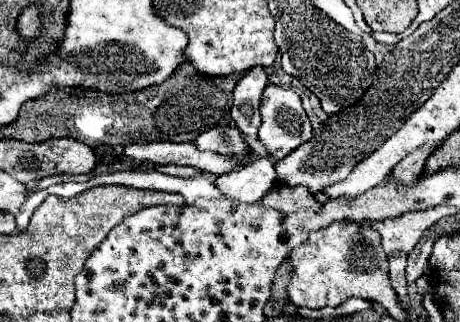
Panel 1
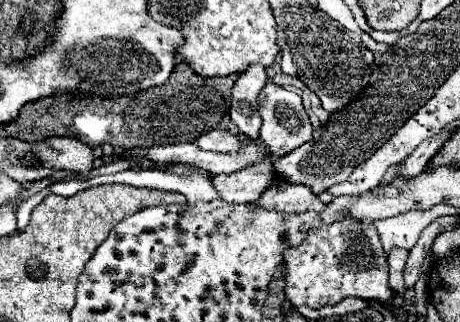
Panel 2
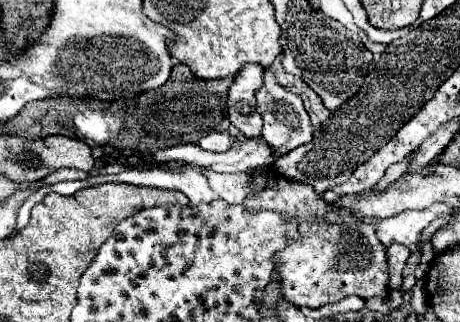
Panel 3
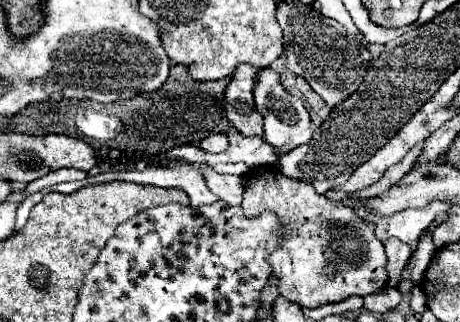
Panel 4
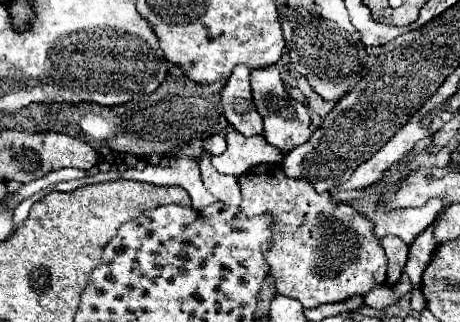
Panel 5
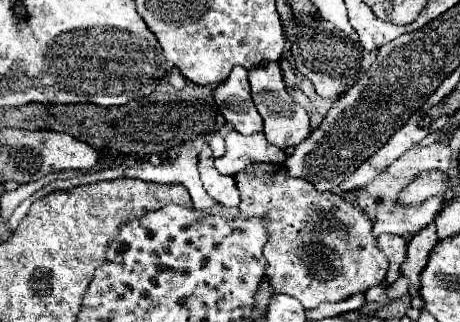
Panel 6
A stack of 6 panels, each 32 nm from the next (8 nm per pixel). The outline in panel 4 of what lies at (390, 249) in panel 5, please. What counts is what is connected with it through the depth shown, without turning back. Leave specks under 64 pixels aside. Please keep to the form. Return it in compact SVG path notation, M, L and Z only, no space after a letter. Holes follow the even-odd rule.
M390 238L388 242L384 242L384 248L386 248L386 256L388 256L388 284L390 286L398 286L400 278L402 278L402 270L412 254L410 246L396 240L396 238Z

